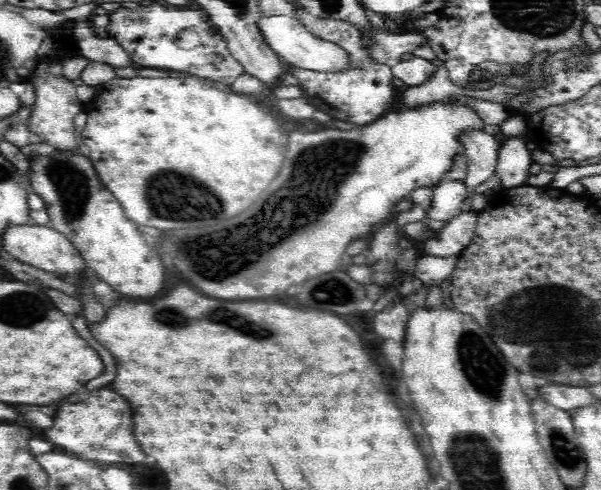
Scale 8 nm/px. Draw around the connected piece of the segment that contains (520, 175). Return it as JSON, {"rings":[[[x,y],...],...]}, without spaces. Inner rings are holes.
{"rings":[[[526,134],[507,137],[500,145],[495,177],[500,179],[502,188],[524,186],[531,175],[532,162],[531,153],[526,148]]]}

